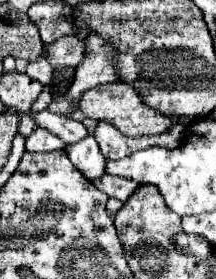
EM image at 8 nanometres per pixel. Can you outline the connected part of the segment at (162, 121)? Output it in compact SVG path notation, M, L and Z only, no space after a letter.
M111 82L111 84L101 84L97 88L91 88L89 92L85 92L81 96L79 110L85 116L93 118L95 122L109 122L111 126L121 130L125 136L133 136L133 138L165 132L167 128L171 128L171 124L177 124L177 122L183 122L183 124L191 122L191 120L171 120L171 118L159 116L159 112L155 112L151 108L145 108L141 98L137 96L135 88L131 88L129 84L123 84L123 82Z

